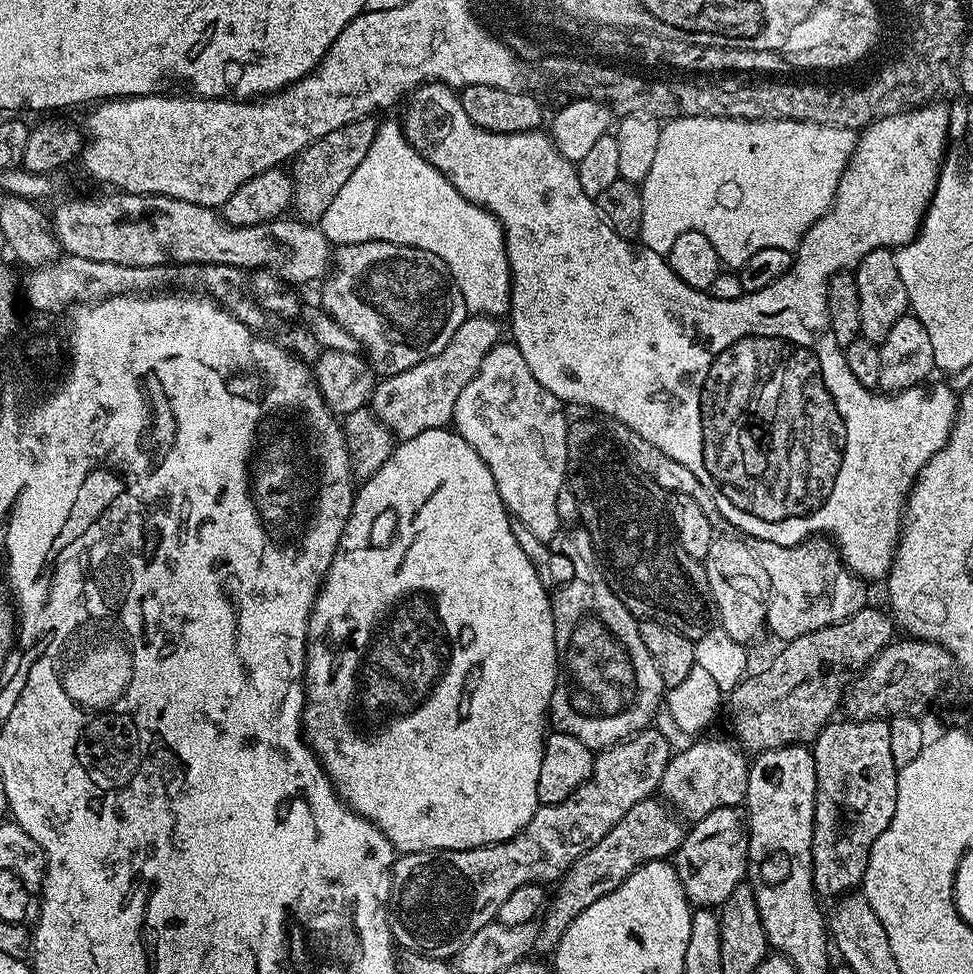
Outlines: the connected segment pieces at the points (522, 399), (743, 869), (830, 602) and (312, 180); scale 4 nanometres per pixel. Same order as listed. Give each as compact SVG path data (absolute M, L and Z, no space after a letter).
M501 342L494 345L482 358L482 366L478 366L478 374L470 381L454 402L452 424L454 430L486 462L490 474L494 474L494 486L498 486L498 494L502 498L509 517L522 522L527 530L545 542L562 531L558 518L558 490L566 487L568 475L568 459L566 458L566 434L570 416L564 413L565 405L554 394L550 394L530 374L530 366L526 366L526 358L511 342Z
M739 807L723 808L706 814L685 831L684 841L674 854L676 873L689 904L715 909L745 879L748 870L748 833L746 816Z
M809 538L794 546L778 546L778 542L757 540L754 547L758 562L762 562L762 570L766 570L766 578L770 578L766 628L767 631L772 631L780 642L802 638L802 634L822 630L831 624L841 624L869 603L868 592L864 589L867 588L865 581L844 565L831 539Z
M365 118L338 126L338 130L330 130L330 134L326 134L321 140L315 140L295 157L290 168L292 208L300 211L297 212L299 219L319 222L324 217L326 206L330 206L330 202L334 202L334 194L338 194L338 190L346 186L346 178L354 174L358 162L362 162L366 150L370 148L370 142L376 137L378 124L374 121L375 119Z

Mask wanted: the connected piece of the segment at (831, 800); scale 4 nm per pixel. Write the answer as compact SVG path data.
M844 718L841 724L836 723L829 722L818 734L816 743L811 745L814 766L816 767L816 805L814 806L814 834L812 835L812 884L816 887L817 897L820 898L824 898L824 896L836 898L849 890L856 890L861 887L866 874L868 859L870 858L870 850L874 846L878 834L882 834L882 830L886 830L886 826L890 826L890 822L894 818L896 799L898 798L898 782L896 781L898 769L894 762L894 757L890 755L890 726L888 725L888 720L853 720Z

